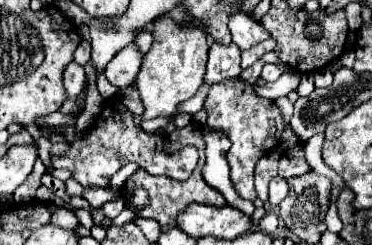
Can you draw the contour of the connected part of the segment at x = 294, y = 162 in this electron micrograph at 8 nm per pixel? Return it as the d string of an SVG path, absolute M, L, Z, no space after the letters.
M298 143L294 149L286 151L278 161L278 175L284 179L304 175L308 171L310 171L310 165L306 163L306 157L304 157L304 143Z

